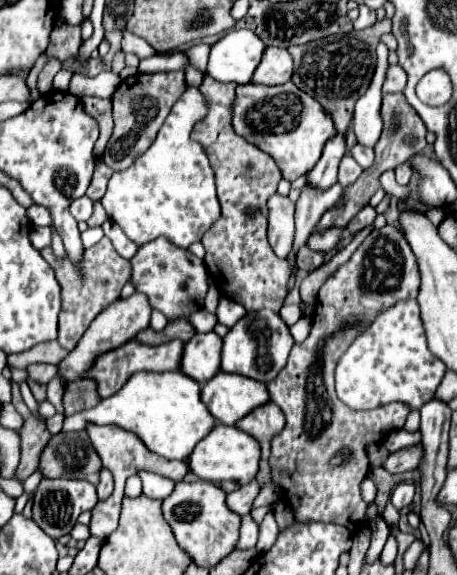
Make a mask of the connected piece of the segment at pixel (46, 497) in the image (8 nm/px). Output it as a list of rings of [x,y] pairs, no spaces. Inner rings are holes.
[[[43,479],[37,487],[35,501],[33,501],[33,521],[53,539],[59,539],[61,535],[67,535],[73,525],[77,523],[77,517],[83,511],[91,511],[97,503],[95,487],[89,481],[79,479]]]

